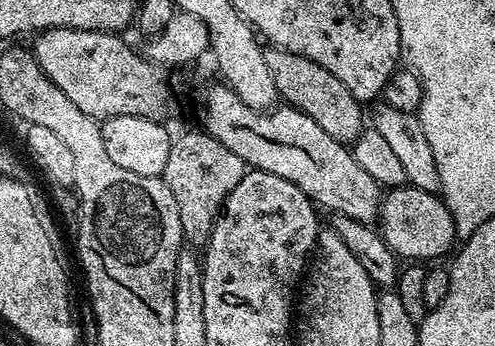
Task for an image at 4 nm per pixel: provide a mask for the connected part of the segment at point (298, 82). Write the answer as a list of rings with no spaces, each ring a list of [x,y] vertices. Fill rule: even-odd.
[[[267,47],[263,54],[265,64],[273,75],[273,84],[277,86],[280,98],[290,108],[309,115],[309,119],[313,119],[317,127],[324,129],[325,135],[333,135],[333,139],[344,143],[355,142],[357,135],[365,128],[364,106],[349,91],[349,87],[345,87],[345,83],[337,79],[337,75],[329,75],[325,67],[313,63],[313,59],[305,59],[305,55],[293,55],[293,51]]]

